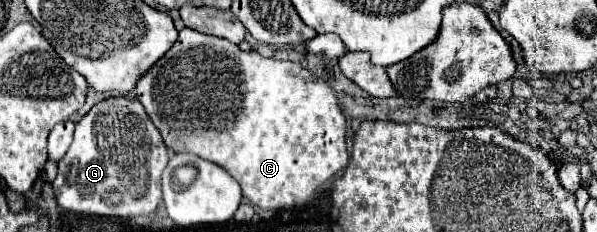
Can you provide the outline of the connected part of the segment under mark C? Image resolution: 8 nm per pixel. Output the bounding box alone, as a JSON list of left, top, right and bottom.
[135,28,349,210]

